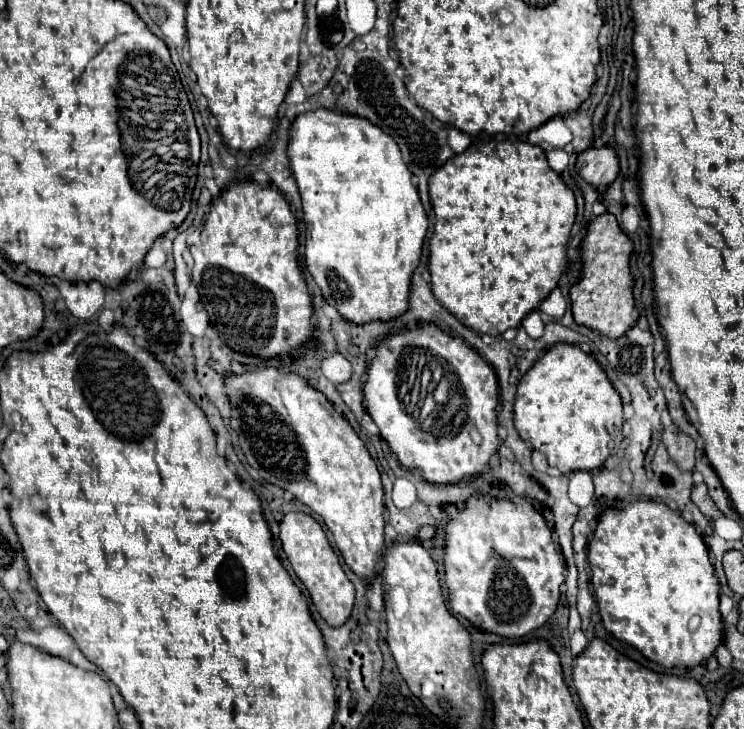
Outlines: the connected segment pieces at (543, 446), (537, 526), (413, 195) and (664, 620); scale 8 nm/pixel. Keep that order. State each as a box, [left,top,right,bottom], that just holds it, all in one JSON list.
[[514,343,624,475],[444,495,564,637],[288,111,428,325],[588,499,722,669]]

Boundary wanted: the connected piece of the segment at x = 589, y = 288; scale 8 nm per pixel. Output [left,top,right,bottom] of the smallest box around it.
[570,213,638,337]

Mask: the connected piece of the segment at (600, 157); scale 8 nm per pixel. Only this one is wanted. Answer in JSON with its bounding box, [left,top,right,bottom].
[576,147,620,185]

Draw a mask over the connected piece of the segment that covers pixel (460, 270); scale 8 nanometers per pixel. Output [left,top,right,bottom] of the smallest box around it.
[428,141,576,337]

